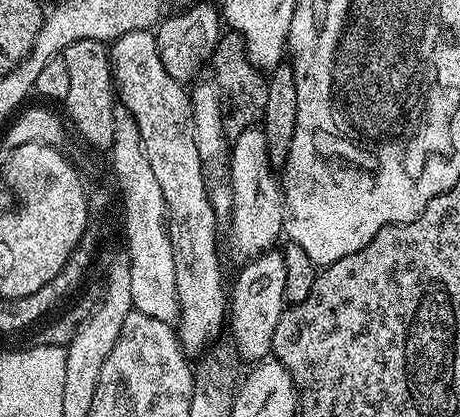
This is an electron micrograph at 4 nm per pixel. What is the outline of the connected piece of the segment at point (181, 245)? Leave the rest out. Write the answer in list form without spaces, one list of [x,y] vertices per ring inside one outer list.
[[[153,29],[124,32],[124,36],[114,39],[109,52],[117,97],[138,125],[142,150],[148,156],[148,164],[152,164],[152,172],[160,183],[160,192],[164,194],[166,220],[170,227],[172,252],[176,260],[176,296],[180,300],[176,333],[183,350],[187,355],[194,356],[197,350],[204,349],[221,330],[223,332],[227,325],[228,286],[227,283],[222,283],[222,262],[218,259],[220,220],[210,204],[208,183],[200,164],[200,152],[196,148],[190,90],[183,83],[168,76],[164,62],[160,60],[160,48]]]

